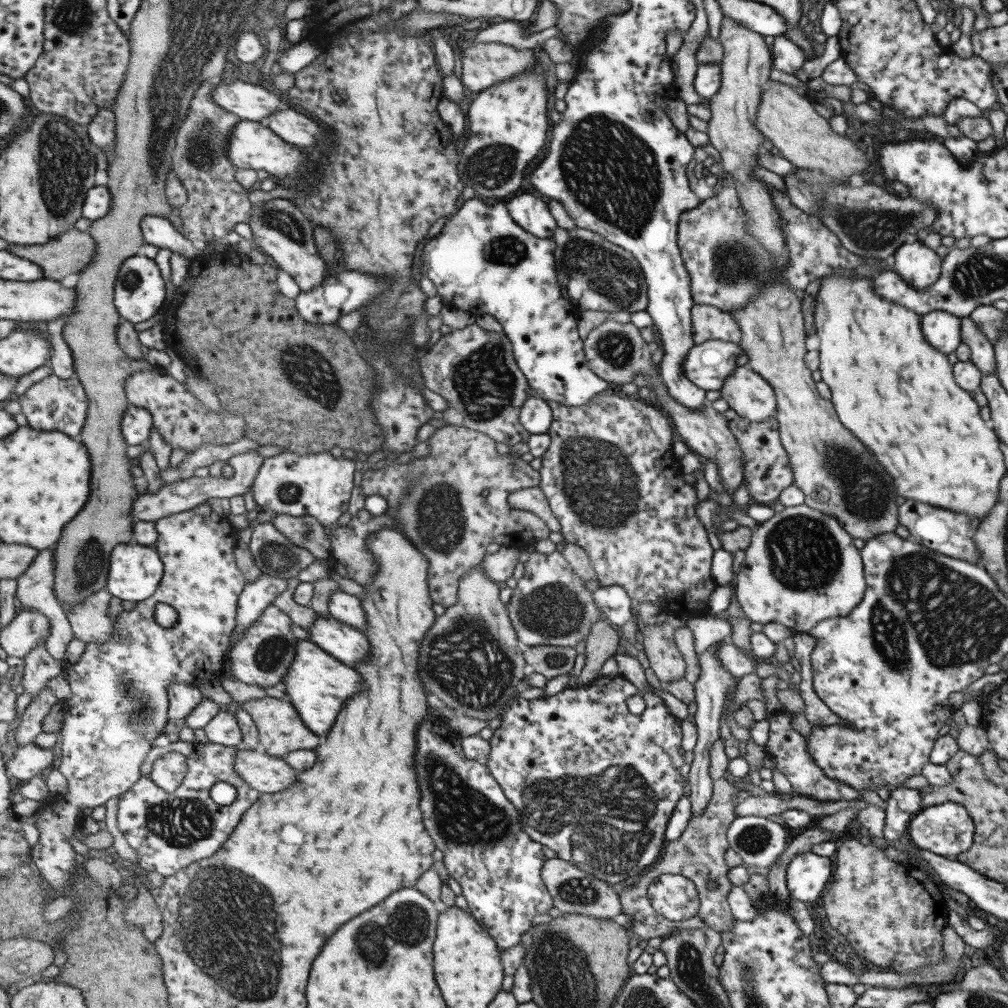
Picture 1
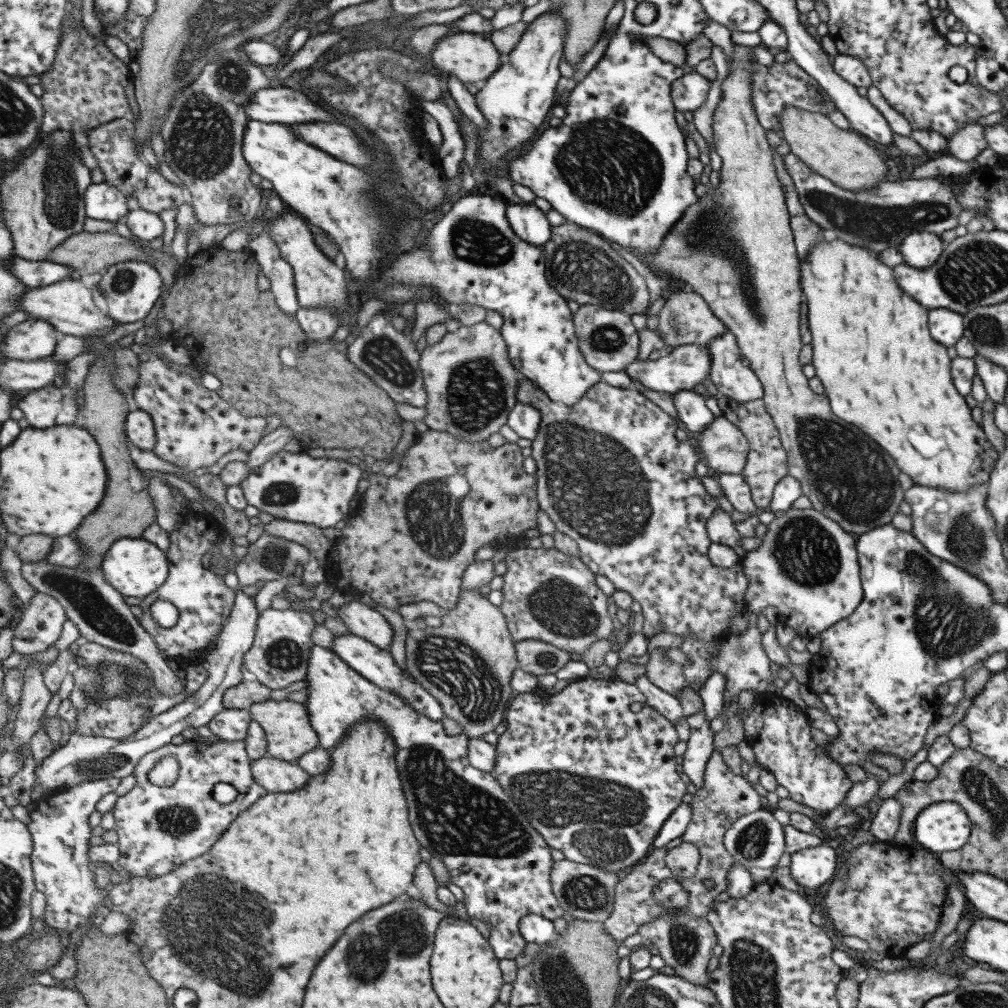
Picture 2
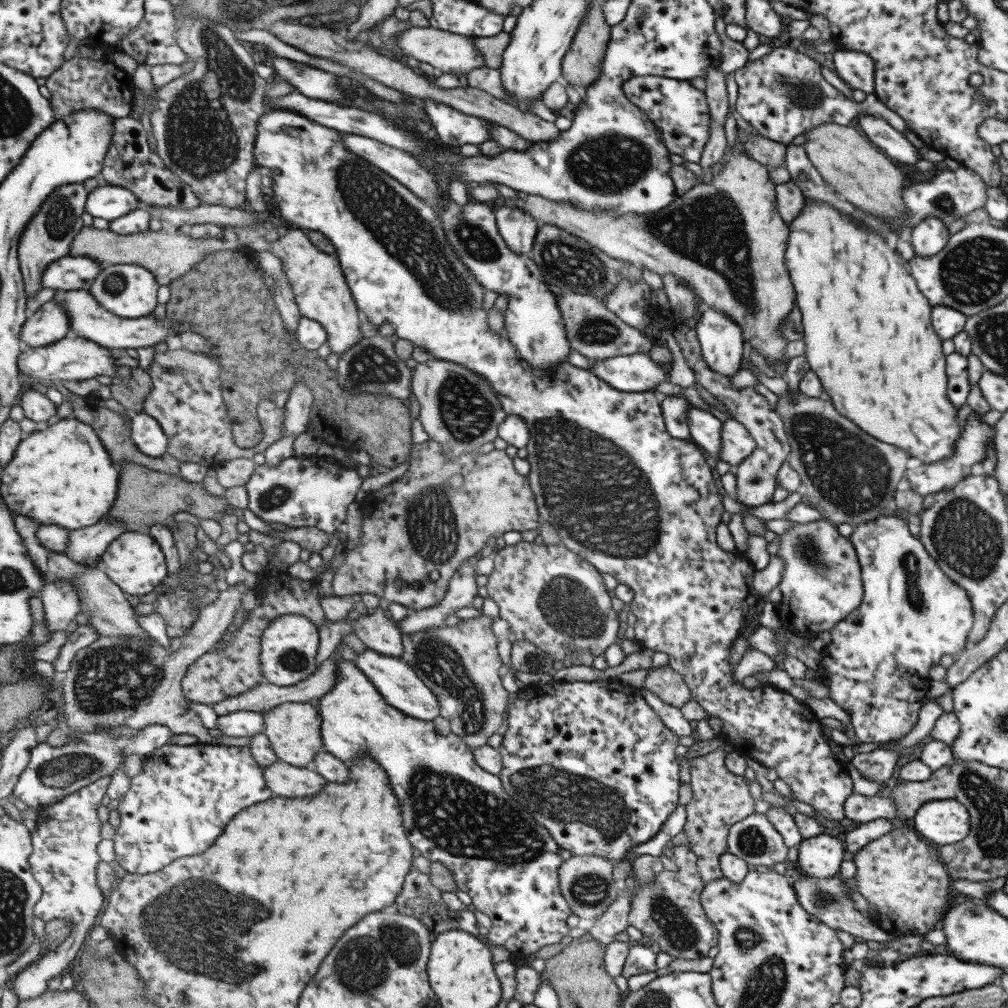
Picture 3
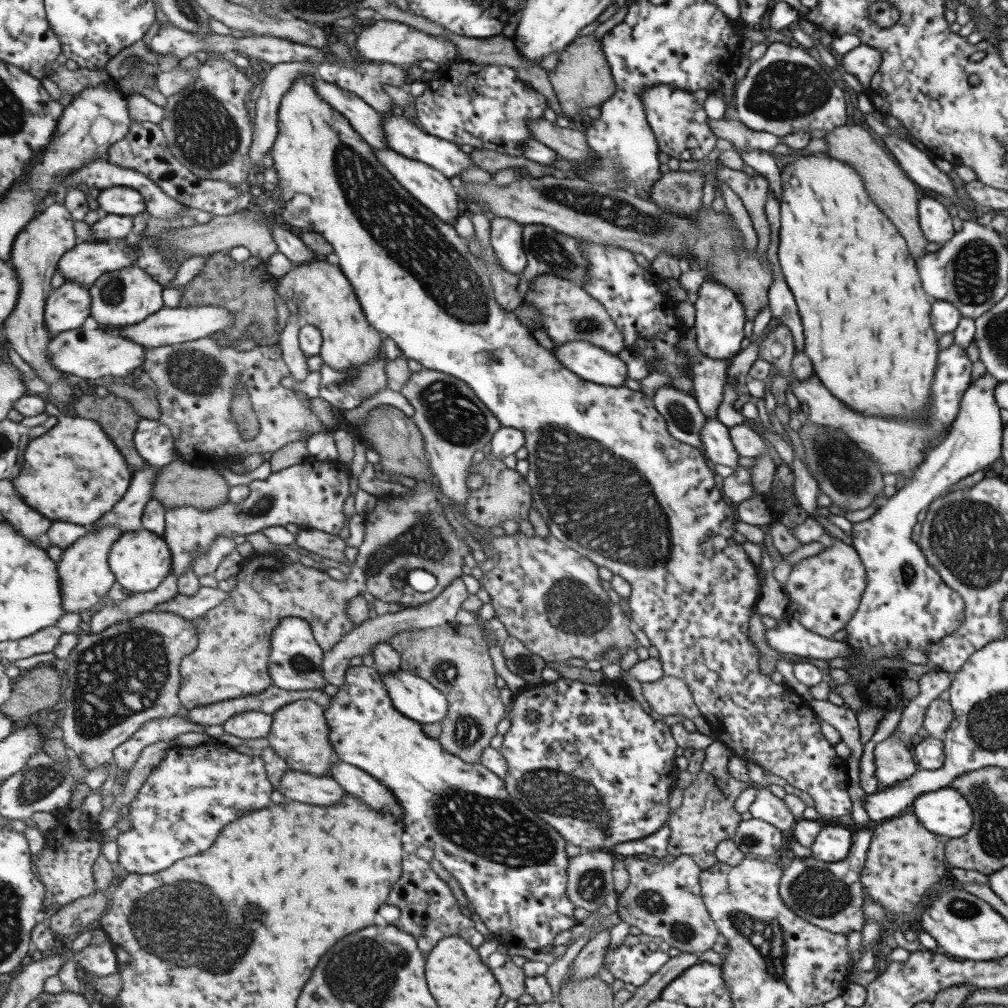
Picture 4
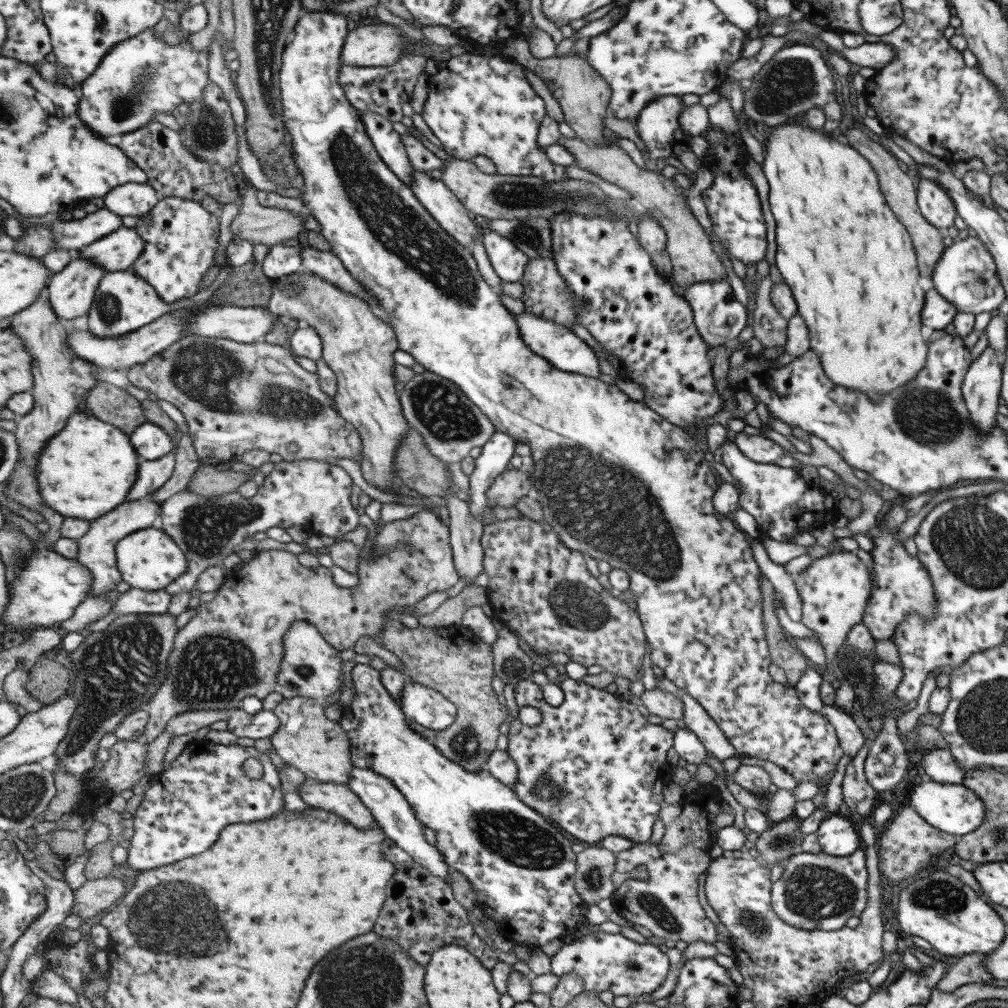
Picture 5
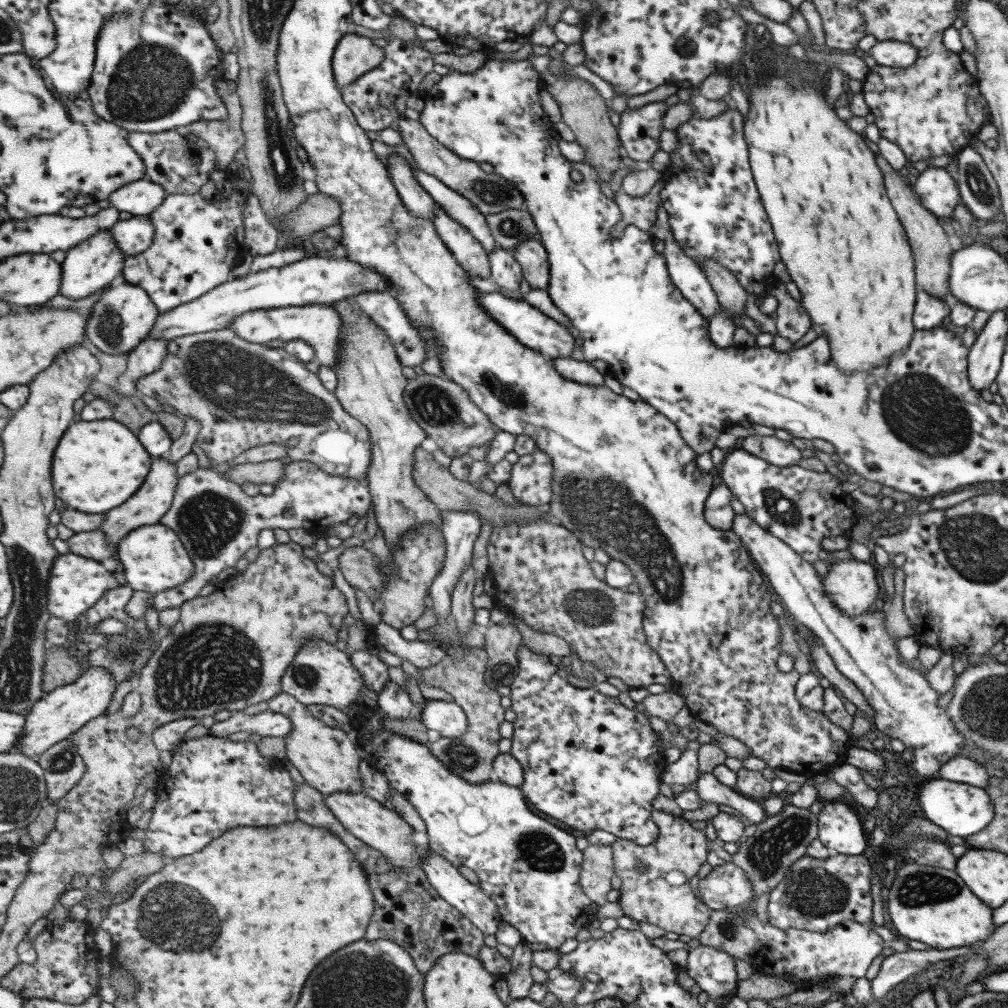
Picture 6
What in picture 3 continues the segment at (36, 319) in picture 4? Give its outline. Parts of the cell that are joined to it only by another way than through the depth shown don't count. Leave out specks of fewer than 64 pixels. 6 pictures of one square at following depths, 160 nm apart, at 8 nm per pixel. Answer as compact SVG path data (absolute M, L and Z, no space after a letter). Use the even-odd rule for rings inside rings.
M82 183L59 188L45 200L41 210L27 224L20 240L19 260L29 298L44 288L42 279L47 268L70 254L71 245L84 227L82 216L86 214L89 196L90 193L85 190L85 184Z

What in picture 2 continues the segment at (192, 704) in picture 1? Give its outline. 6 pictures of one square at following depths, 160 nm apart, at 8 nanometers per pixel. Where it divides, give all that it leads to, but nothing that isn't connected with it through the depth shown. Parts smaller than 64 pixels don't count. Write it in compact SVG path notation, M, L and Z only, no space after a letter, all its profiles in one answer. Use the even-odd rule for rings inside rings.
M43 560L23 563L21 567L23 578L27 580L39 593L45 593L55 598L65 606L67 619L77 624L83 641L101 644L122 653L140 658L149 666L154 676L154 685L160 694L177 696L185 692L185 684L181 678L167 666L162 652L157 647L153 635L142 626L139 619L131 612L129 604L125 604L124 594L106 581L102 567L86 568L59 566Z

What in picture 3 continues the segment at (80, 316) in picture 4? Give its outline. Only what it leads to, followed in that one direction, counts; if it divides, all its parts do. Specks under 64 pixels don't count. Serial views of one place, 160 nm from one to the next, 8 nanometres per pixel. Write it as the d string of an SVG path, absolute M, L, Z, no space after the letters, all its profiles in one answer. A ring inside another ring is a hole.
M59 297L43 303L23 325L22 340L30 347L55 344L72 334L71 319Z

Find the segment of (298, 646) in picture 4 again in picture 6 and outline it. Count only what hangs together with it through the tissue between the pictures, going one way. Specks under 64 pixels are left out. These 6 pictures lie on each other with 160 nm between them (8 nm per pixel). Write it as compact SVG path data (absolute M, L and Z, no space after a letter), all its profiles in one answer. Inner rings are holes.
M313 640L307 646L301 647L294 663L282 679L282 692L296 696L303 704L326 704L339 710L343 710L349 704L361 705L357 698L359 698L359 692L361 692L363 687L366 687L365 677L363 677L363 673L355 668L351 656L325 640Z

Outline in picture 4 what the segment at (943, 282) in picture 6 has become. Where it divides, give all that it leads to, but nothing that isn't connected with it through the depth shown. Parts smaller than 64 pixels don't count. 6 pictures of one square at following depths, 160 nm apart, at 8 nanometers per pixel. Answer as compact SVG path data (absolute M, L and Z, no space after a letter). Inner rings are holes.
M859 121L854 125L843 125L827 131L824 140L827 145L824 154L831 159L849 165L860 176L865 193L869 195L871 202L891 221L891 224L903 237L911 258L915 261L923 258L927 254L923 248L928 240L922 235L921 229L918 227L916 211L918 198L915 184L899 168L878 138Z

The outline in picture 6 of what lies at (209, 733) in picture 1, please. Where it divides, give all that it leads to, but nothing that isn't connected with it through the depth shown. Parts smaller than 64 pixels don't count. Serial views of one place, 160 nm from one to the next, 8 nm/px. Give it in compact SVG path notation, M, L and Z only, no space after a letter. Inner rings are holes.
M270 708L256 715L248 715L243 711L232 711L231 716L221 722L214 723L210 734L215 737L227 737L235 732L249 732L263 737L287 737L292 731L292 722L288 716Z

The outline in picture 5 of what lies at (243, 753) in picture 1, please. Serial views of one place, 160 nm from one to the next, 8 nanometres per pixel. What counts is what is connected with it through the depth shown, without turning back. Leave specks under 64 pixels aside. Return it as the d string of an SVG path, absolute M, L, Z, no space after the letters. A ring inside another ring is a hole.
M307 780L300 788L303 800L315 808L327 809L350 820L363 830L381 829L370 808L348 785Z

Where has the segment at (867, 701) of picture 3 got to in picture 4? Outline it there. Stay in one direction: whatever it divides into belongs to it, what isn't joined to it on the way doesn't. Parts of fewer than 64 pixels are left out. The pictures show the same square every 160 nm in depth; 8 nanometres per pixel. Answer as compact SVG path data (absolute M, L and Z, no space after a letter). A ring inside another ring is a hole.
M988 372L972 380L961 398L957 416L950 424L943 439L929 450L915 467L904 486L887 498L885 505L878 507L866 520L851 525L849 538L865 571L865 588L853 617L845 624L845 645L853 649L848 660L853 668L846 670L855 682L856 690L870 690L878 694L863 703L864 710L858 712L858 740L865 744L875 732L884 712L889 712L901 696L900 684L886 683L881 679L882 669L869 668L879 658L902 660L903 650L923 651L947 635L955 633L963 621L963 602L942 578L927 564L918 544L911 536L917 514L937 496L946 492L951 484L973 474L976 470L995 466L1000 458L1002 424L999 407L993 399L992 388L998 383Z

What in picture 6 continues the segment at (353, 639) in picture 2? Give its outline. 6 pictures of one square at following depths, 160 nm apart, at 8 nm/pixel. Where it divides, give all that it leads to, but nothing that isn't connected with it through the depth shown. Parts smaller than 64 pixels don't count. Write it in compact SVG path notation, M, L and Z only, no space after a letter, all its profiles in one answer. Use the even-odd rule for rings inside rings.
M427 699L422 708L422 721L435 736L461 738L467 734L468 716L455 701Z

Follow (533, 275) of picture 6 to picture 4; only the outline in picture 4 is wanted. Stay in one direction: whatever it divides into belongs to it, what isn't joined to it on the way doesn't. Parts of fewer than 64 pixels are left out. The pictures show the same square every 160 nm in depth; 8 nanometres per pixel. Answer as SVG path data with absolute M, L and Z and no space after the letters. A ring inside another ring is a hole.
M551 274L535 276L525 293L525 303L533 303L540 310L547 334L553 342L581 340L604 348L613 354L626 348L624 336L616 327L610 312L607 312L603 304L590 292L573 280Z

